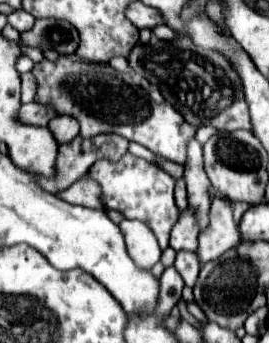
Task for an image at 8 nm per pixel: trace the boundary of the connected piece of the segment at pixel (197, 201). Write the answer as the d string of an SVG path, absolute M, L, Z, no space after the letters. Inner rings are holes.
M191 141L187 149L187 165L185 165L185 181L187 181L187 193L189 193L189 205L197 209L197 219L201 229L207 227L207 211L211 205L211 199L207 195L209 179L203 171L203 153L199 141Z

